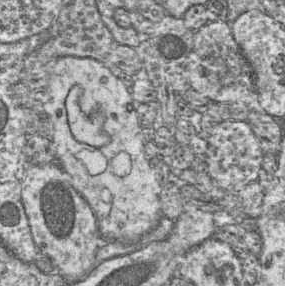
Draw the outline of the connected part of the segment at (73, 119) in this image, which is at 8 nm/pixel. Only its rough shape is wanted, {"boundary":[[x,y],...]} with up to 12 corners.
{"boundary":[[82,88],[70,90],[65,106],[73,137],[100,148],[110,137],[99,116],[79,107]]}

